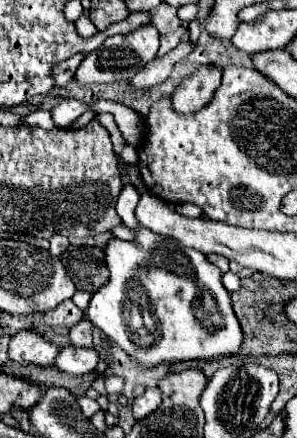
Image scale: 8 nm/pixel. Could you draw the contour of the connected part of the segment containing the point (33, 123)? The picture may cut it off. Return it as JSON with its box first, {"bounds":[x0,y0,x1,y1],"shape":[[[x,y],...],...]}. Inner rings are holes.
{"bounds":[21,111,57,129],"shape":[[[33,111],[33,113],[25,115],[21,123],[27,125],[27,127],[41,127],[41,129],[55,129],[55,127],[57,127],[57,125],[53,123],[51,111]]]}

